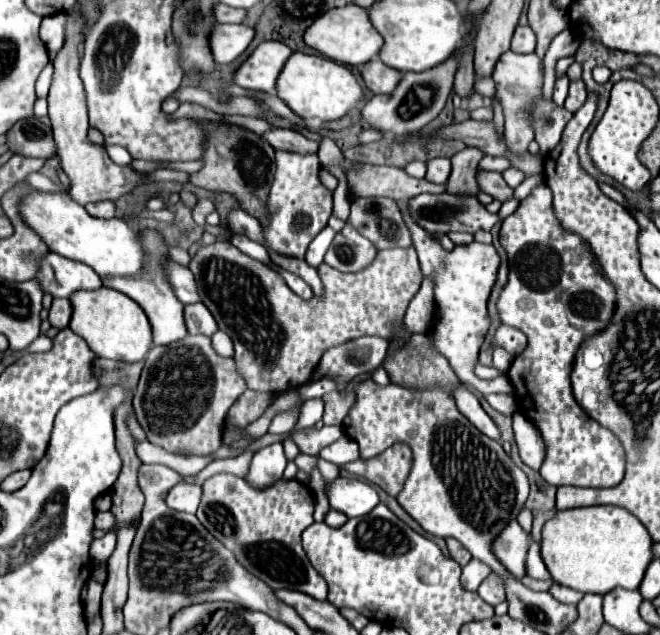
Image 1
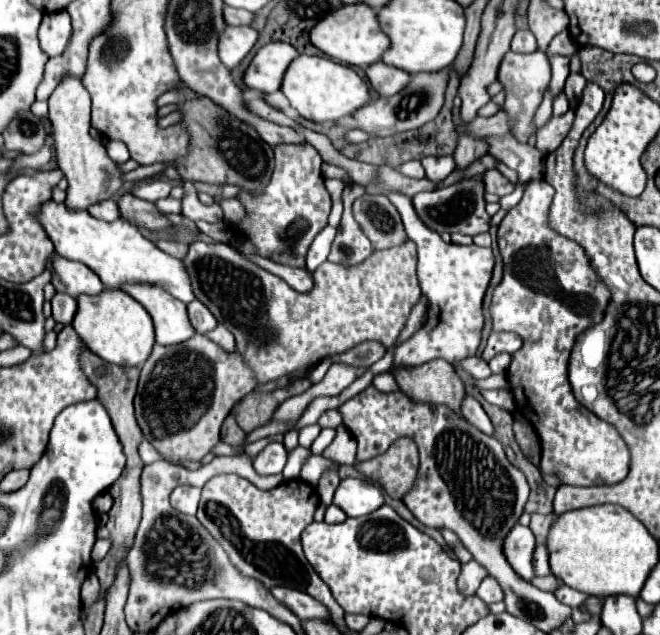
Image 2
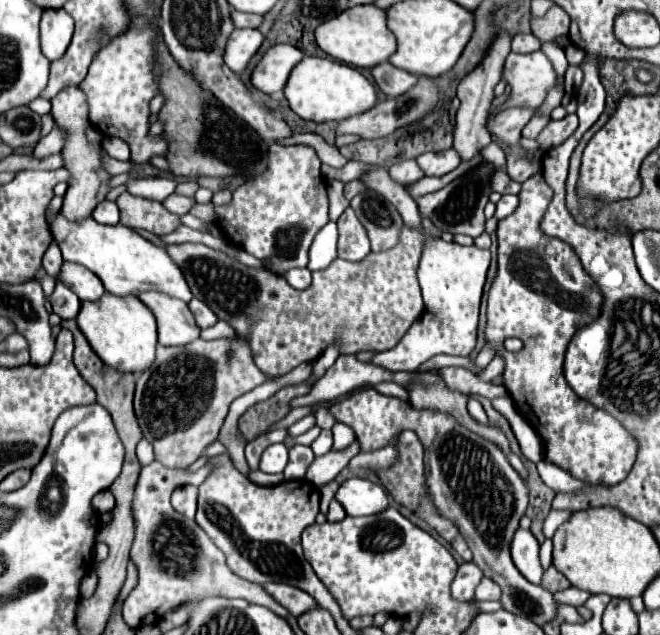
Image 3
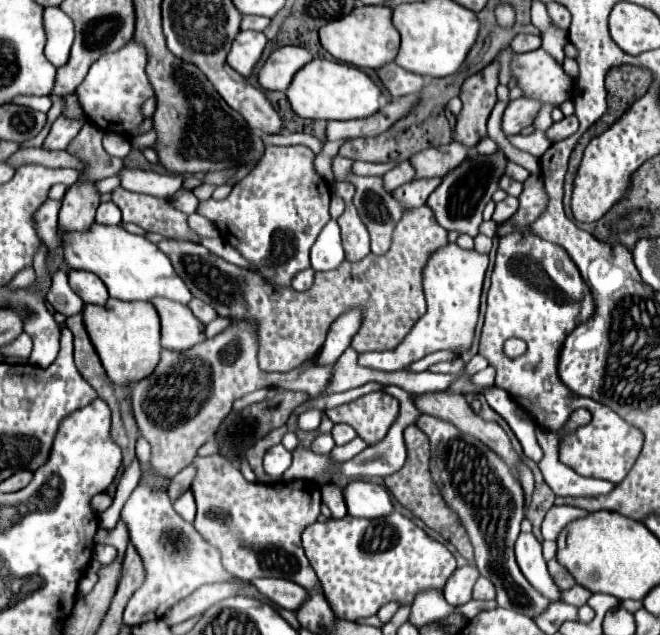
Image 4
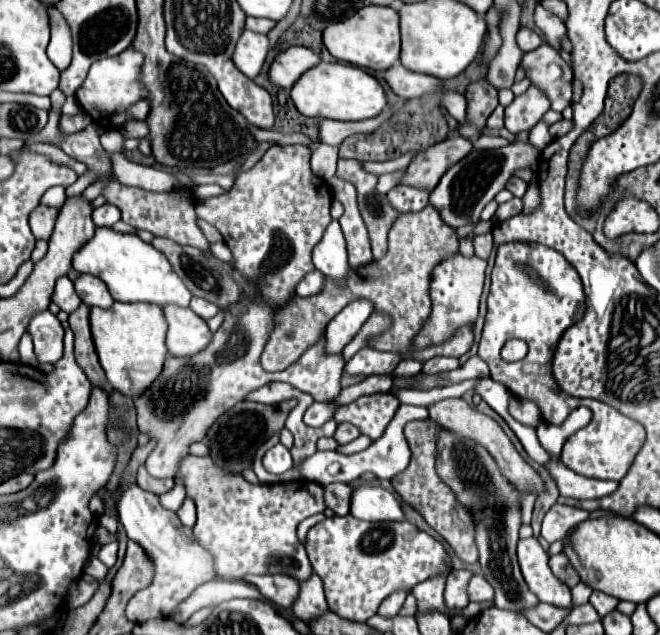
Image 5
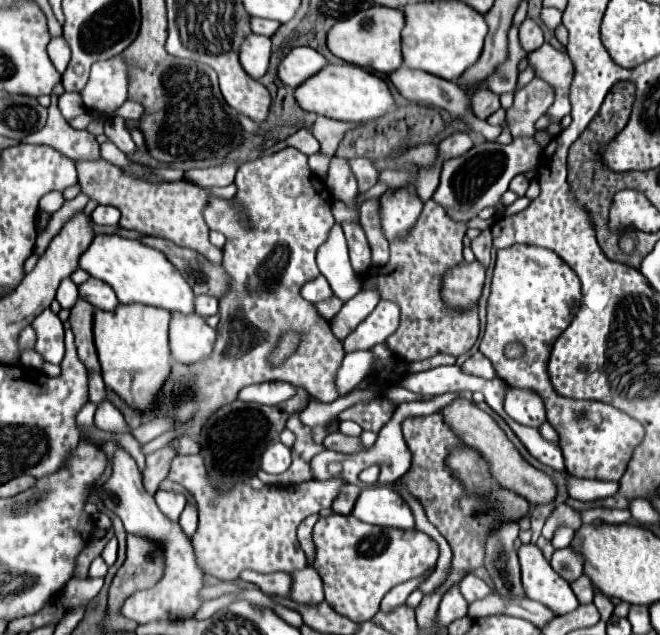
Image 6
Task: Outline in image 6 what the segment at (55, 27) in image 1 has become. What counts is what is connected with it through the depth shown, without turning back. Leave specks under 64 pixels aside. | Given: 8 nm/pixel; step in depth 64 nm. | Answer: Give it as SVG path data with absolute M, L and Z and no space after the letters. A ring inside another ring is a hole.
M58 36L58 38L52 38L50 44L48 44L48 56L52 60L52 64L56 66L56 70L62 74L70 62L70 48L68 48L68 42L64 40L64 36Z

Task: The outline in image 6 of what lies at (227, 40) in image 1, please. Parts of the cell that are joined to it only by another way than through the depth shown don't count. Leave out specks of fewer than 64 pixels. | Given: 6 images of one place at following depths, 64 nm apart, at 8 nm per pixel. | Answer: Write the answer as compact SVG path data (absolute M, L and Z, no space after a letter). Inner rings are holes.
M248 34L240 46L240 64L252 78L262 78L268 70L268 60L272 52L272 42L268 36Z

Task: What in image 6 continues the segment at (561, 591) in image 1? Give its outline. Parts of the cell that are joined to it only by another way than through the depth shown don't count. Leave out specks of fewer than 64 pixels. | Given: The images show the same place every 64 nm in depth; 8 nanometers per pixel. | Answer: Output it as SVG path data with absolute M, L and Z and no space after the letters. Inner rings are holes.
M580 576L576 582L572 582L572 590L574 590L580 604L590 604L592 602L594 588L592 588L592 582L586 576Z

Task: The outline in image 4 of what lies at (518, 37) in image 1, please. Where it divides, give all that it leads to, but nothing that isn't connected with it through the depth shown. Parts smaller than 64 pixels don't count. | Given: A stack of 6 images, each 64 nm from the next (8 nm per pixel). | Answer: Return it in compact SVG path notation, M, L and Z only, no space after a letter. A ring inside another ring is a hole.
M518 34L512 42L510 42L510 48L518 54L522 52L530 52L530 50L538 50L542 44L540 36L534 36L534 34Z

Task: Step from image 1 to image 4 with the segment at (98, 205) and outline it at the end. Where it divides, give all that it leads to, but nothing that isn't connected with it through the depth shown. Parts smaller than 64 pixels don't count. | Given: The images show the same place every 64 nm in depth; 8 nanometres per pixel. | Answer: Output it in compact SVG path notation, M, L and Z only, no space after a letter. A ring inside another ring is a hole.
M102 202L96 210L98 224L120 224L120 210L112 202Z

